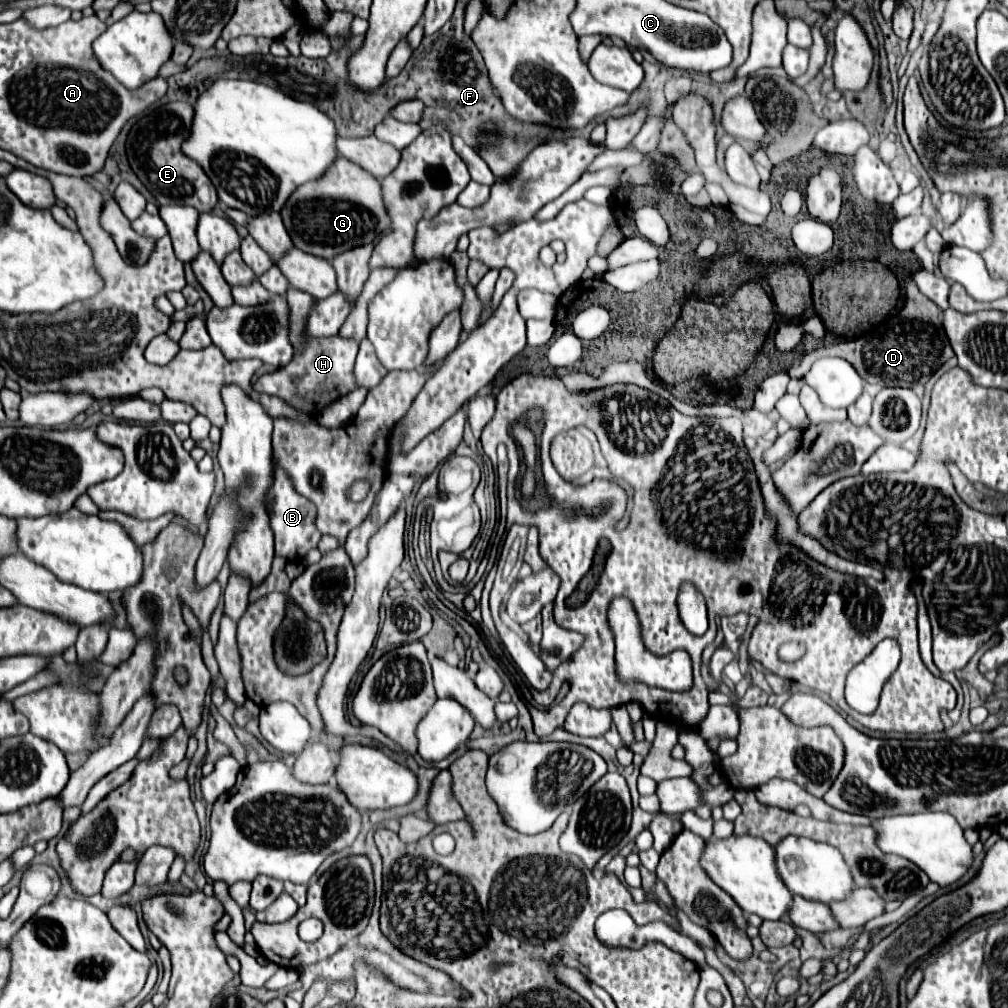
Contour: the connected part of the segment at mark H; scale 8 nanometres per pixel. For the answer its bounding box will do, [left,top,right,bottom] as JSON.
[254,289,356,413]

